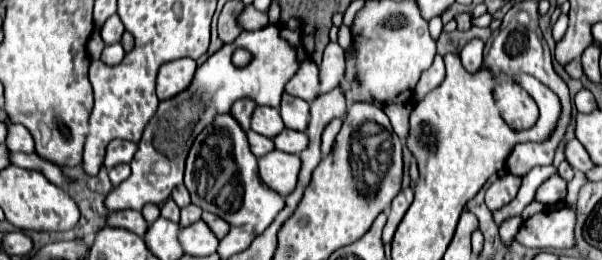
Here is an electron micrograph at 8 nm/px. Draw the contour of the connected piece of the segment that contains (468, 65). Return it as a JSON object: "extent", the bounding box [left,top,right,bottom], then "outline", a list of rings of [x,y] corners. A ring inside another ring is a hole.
{"extent":[460,39,484,73],"outline":[[[472,39],[460,51],[462,65],[468,73],[478,73],[480,71],[480,67],[482,67],[482,49],[484,49],[484,43],[480,39]]]}

